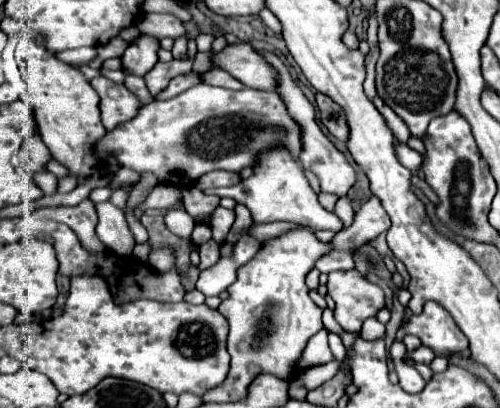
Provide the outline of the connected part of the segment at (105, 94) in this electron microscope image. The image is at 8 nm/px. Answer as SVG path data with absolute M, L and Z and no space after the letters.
M106 77L92 79L90 83L100 95L100 113L106 129L112 129L118 123L132 119L132 115L136 115L136 111L140 109L138 99L124 85L112 83Z

